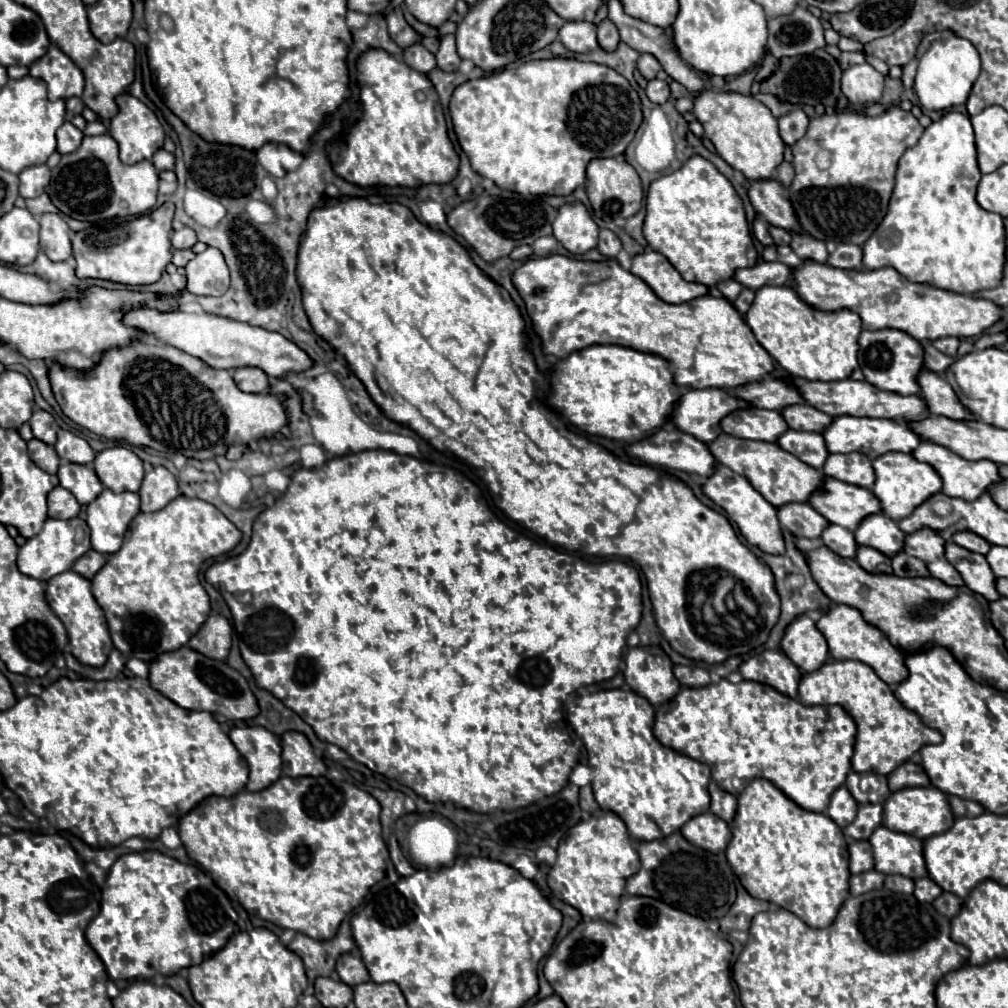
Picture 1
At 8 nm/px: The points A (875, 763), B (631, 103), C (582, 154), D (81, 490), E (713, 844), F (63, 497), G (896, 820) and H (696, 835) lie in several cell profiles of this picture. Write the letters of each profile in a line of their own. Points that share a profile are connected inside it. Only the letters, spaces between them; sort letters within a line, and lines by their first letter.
A
B C
D
E H
F
G

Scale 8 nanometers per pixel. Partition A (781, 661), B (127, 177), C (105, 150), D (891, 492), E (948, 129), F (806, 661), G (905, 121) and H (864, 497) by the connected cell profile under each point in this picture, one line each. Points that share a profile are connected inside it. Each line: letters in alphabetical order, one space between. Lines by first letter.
A
B C
D
E
F
G
H

